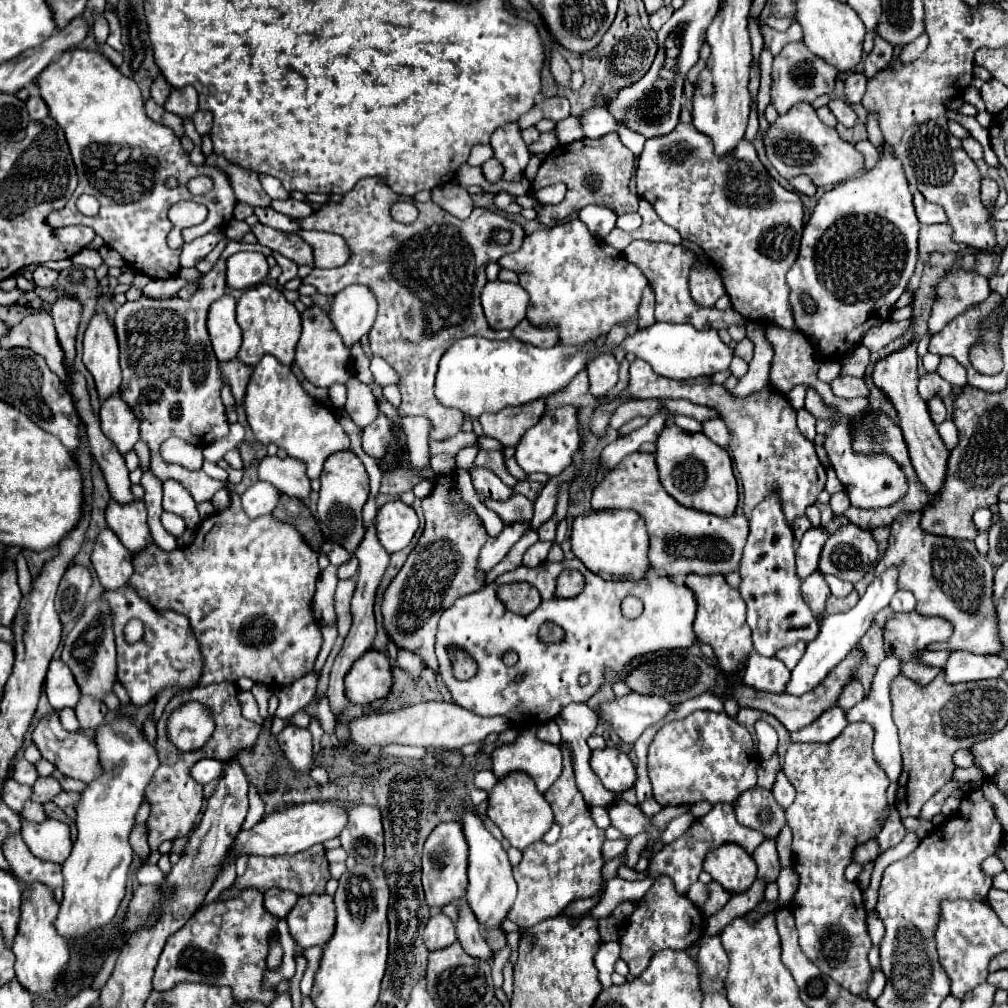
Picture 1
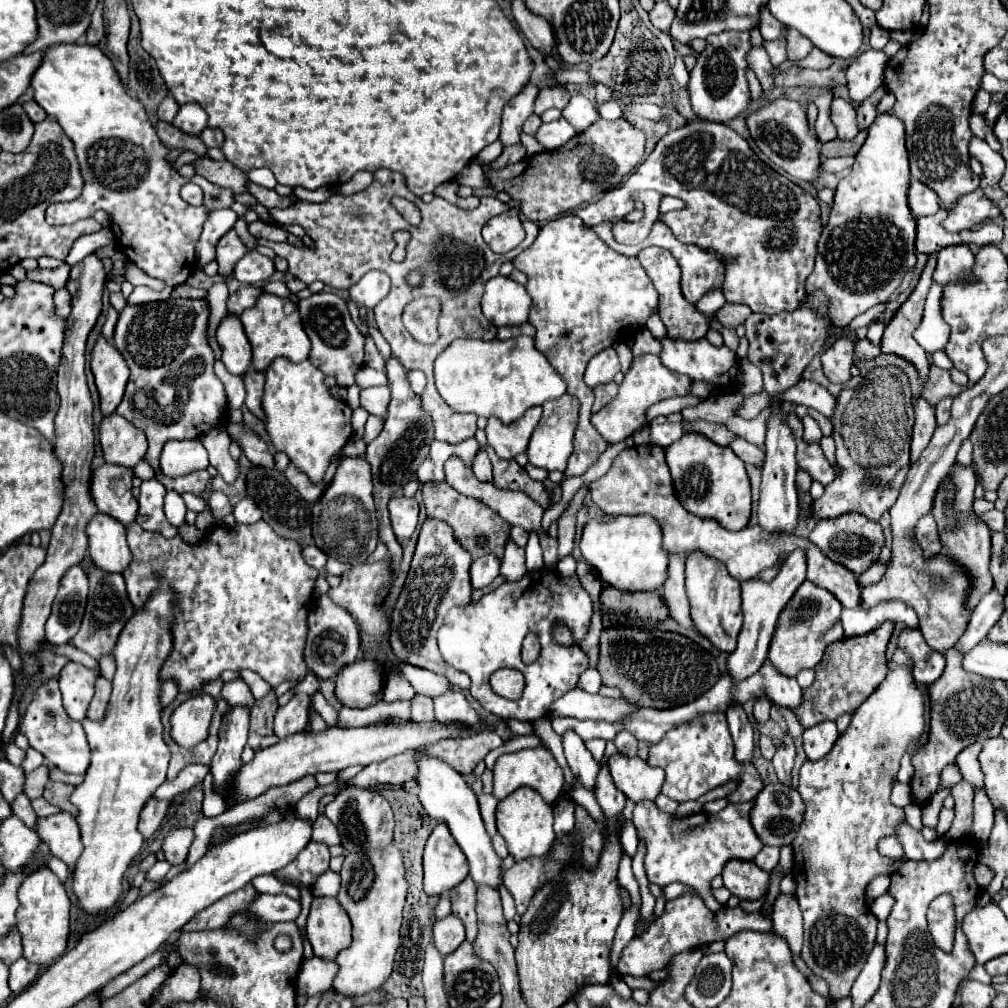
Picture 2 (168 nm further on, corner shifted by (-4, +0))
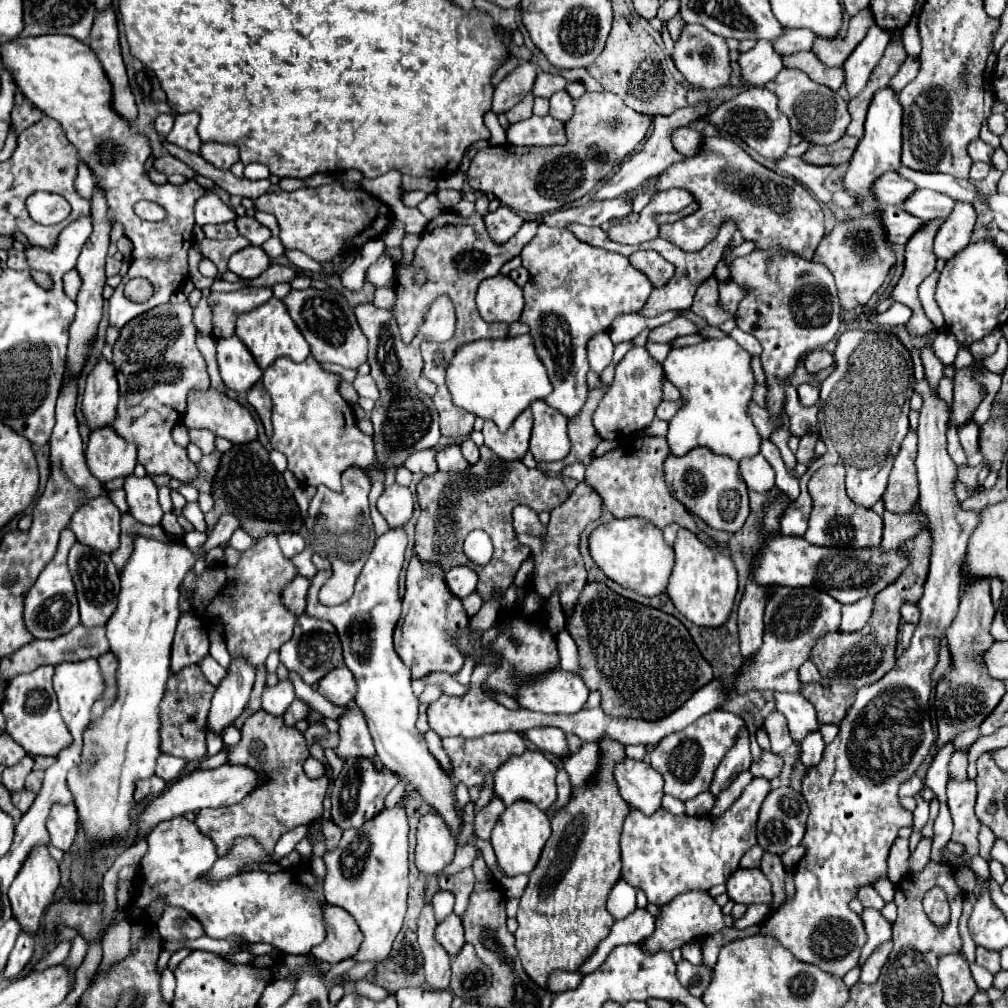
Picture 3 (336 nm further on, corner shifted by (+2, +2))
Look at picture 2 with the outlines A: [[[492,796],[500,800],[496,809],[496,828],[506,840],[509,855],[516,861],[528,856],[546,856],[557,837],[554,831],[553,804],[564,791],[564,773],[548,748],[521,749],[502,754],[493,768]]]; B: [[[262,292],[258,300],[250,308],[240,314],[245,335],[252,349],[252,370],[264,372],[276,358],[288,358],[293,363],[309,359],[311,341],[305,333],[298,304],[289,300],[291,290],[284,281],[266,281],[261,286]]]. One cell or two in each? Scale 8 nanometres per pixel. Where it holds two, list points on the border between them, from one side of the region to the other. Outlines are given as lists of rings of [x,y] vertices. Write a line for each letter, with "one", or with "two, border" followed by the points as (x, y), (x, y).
A: two, border (500, 801), (517, 787), (528, 786), (532, 787), (548, 803), (552, 804)
B: two, border (262, 291), (268, 291), (288, 298)

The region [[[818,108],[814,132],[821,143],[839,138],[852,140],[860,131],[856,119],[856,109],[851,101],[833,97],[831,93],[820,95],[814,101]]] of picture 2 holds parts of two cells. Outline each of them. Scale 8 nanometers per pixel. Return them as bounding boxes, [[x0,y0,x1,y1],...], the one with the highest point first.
[[814,93,838,143],[831,97,860,140]]

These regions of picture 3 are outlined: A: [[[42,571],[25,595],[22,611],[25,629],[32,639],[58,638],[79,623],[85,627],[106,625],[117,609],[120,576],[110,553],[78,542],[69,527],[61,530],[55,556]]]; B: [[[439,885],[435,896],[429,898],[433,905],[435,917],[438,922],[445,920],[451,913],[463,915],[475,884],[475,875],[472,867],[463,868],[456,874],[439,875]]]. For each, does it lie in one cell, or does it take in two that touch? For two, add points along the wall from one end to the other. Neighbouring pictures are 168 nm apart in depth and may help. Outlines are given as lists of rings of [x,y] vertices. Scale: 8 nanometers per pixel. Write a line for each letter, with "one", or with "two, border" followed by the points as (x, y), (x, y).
A: two, border (76, 541), (68, 549), (67, 566), (75, 589), (80, 622)
B: two, border (437, 889), (446, 889), (454, 896), (454, 912)

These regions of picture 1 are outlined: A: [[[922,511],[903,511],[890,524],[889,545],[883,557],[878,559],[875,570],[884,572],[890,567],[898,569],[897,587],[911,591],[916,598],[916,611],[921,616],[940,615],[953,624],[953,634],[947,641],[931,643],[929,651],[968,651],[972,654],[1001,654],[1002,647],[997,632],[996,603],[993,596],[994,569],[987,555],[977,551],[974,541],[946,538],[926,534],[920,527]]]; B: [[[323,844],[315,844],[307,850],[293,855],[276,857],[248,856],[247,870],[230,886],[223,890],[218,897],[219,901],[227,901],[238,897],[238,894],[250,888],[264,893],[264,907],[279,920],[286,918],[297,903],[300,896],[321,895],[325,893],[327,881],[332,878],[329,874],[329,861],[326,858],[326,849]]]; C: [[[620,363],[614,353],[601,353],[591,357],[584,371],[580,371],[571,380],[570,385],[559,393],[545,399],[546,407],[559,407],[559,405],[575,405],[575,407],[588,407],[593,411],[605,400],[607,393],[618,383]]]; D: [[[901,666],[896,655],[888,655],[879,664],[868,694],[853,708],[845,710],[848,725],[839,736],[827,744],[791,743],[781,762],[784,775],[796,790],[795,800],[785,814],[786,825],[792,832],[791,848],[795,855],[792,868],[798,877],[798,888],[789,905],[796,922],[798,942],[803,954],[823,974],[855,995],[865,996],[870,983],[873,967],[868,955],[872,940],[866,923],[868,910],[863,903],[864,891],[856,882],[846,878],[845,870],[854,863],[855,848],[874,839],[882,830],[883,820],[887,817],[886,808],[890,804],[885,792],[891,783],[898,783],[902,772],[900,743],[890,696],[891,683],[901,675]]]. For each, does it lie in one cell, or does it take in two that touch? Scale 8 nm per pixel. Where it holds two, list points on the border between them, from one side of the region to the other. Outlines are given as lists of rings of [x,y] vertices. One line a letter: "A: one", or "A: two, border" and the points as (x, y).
A: one
B: two, border (263, 892), (271, 887), (279, 887), (293, 891), (299, 896)
C: two, border (585, 370), (587, 389), (596, 397)
D: two, border (848, 723), (852, 721), (867, 722), (874, 730), (871, 746), (873, 756), (890, 783)

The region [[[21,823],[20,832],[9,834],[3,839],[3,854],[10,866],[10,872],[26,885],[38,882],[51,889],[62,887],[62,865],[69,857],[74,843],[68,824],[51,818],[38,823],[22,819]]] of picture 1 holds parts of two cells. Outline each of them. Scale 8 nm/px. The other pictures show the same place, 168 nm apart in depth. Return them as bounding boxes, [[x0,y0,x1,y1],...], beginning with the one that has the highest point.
[[21,818,73,865],[2,832,64,889]]

